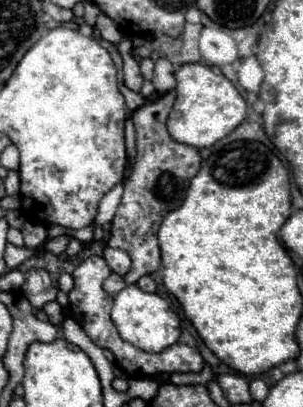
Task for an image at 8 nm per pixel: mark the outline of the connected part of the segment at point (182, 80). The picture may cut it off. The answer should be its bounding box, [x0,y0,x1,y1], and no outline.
[167,63,247,149]

